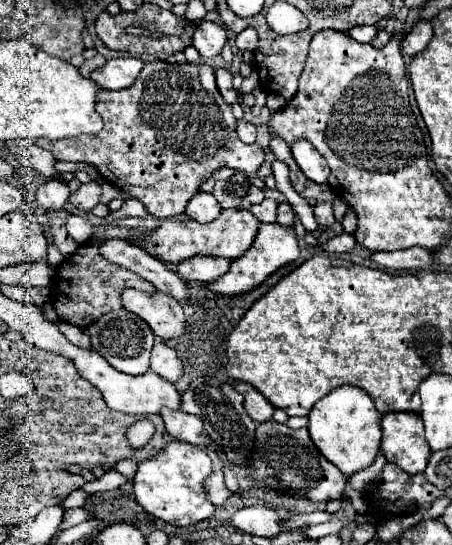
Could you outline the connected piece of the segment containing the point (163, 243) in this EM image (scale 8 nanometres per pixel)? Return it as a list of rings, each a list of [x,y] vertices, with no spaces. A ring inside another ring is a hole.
[[[222,210],[220,218],[216,222],[210,222],[208,226],[200,226],[198,222],[192,222],[184,214],[178,218],[170,218],[154,230],[152,234],[144,232],[132,232],[138,236],[138,242],[144,250],[154,252],[156,256],[162,258],[166,264],[180,264],[182,260],[190,258],[192,254],[212,254],[212,256],[224,256],[224,258],[240,258],[254,242],[256,232],[260,228],[260,220],[252,216],[248,210]]]

